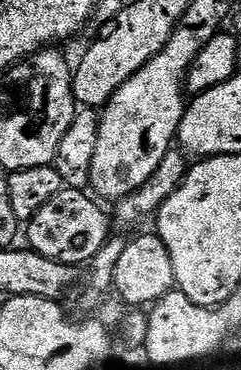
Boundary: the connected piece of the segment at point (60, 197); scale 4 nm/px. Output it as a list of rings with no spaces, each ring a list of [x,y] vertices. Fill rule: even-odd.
[[[62,188],[55,196],[51,196],[51,200],[47,200],[47,204],[43,204],[43,208],[39,208],[39,212],[35,212],[35,216],[31,216],[27,220],[26,228],[23,230],[23,238],[27,241],[28,249],[34,250],[39,256],[47,256],[47,260],[55,260],[59,264],[67,264],[74,268],[80,267],[80,262],[89,264],[93,257],[101,248],[103,248],[106,241],[111,235],[109,229],[109,222],[111,226],[111,218],[101,211],[102,203],[96,197],[90,196],[85,190],[71,190]]]

